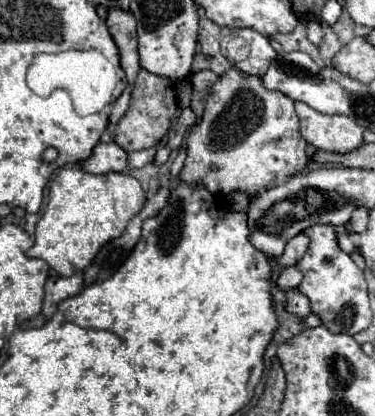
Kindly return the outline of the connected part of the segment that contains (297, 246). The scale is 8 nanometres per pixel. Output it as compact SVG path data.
M305 233L295 235L295 237L287 243L285 253L277 259L277 263L283 265L283 267L291 267L291 265L295 265L295 263L305 255L307 247L309 247L309 237L307 237Z

